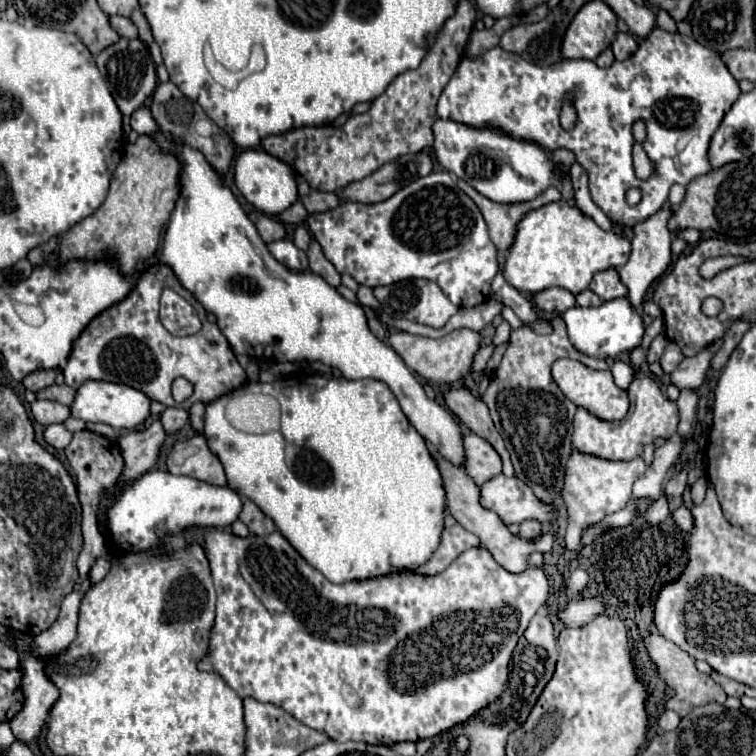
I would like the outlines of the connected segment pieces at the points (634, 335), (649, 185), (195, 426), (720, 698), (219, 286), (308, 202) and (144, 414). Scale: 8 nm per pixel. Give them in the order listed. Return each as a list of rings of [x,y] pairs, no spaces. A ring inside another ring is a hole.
[[[617,297],[613,301],[603,301],[599,307],[579,307],[575,305],[573,309],[567,309],[563,313],[563,321],[567,325],[567,333],[571,343],[593,357],[601,357],[601,359],[613,359],[619,353],[627,353],[633,347],[639,345],[643,333],[645,333],[645,325],[643,325],[643,317],[637,309],[633,309],[633,305],[629,305],[629,299],[625,297]]]
[[[657,27],[649,33],[649,37],[639,43],[635,57],[615,61],[607,69],[597,67],[595,61],[589,59],[565,59],[551,67],[537,67],[525,61],[521,55],[509,53],[501,47],[493,47],[475,59],[465,57],[457,67],[455,75],[441,91],[437,115],[441,119],[461,121],[473,127],[501,127],[509,135],[535,141],[549,151],[555,151],[557,147],[567,147],[575,151],[577,161],[589,175],[589,191],[595,205],[599,205],[613,223],[633,227],[637,221],[653,215],[663,207],[669,197],[669,187],[673,183],[687,185],[695,177],[701,177],[709,171],[709,157],[705,157],[705,149],[709,149],[709,137],[713,137],[717,125],[721,125],[721,117],[725,117],[725,113],[731,109],[739,95],[739,83],[729,73],[719,53],[715,53],[713,49],[705,49],[705,45],[697,45],[693,37],[667,33]],[[567,91],[575,93],[577,125],[573,131],[565,131],[559,125],[561,101]],[[635,119],[643,119],[647,123],[647,139],[643,141],[643,149],[657,167],[655,175],[651,175],[649,179],[639,179],[633,169],[631,147],[635,139],[631,133],[631,125]],[[631,187],[641,189],[643,195],[635,207],[627,205],[625,201],[625,193]]]
[[[195,403],[189,409],[189,423],[193,431],[201,431],[203,423],[205,423],[205,405],[203,403]]]
[[[649,633],[649,635],[645,635],[645,649],[647,649],[651,661],[653,661],[655,667],[657,667],[659,679],[661,679],[667,687],[671,687],[671,689],[675,691],[675,693],[673,693],[673,699],[667,699],[667,703],[665,703],[667,709],[677,711],[681,717],[685,717],[685,715],[689,715],[689,713],[691,713],[695,707],[699,707],[699,705],[725,703],[725,699],[727,699],[725,691],[723,691],[709,675],[699,673],[699,671],[695,669],[693,659],[691,659],[685,651],[681,651],[675,643],[667,641],[667,639],[661,637],[661,635]]]
[[[147,105],[139,107],[131,115],[131,127],[137,133],[155,133],[161,143],[161,149],[169,153],[177,153],[179,159],[183,161],[181,197],[171,213],[171,219],[165,231],[161,263],[167,263],[177,273],[177,279],[181,281],[181,285],[185,285],[185,289],[189,289],[207,311],[215,313],[217,325],[221,333],[225,333],[225,339],[229,341],[233,353],[235,355],[245,353],[253,359],[255,357],[261,359],[261,353],[267,353],[267,351],[273,357],[281,353],[285,361],[303,361],[303,359],[323,361],[325,365],[337,367],[345,379],[365,379],[365,377],[379,379],[391,387],[391,391],[399,399],[403,413],[407,415],[411,425],[423,435],[423,439],[433,443],[447,461],[453,461],[453,465],[457,467],[465,467],[465,449],[461,445],[463,433],[459,423],[445,407],[441,407],[437,401],[425,395],[421,383],[407,369],[401,357],[387,343],[379,341],[371,333],[363,307],[359,303],[351,303],[345,297],[341,297],[337,289],[331,287],[321,275],[313,271],[291,271],[291,269],[285,269],[281,263],[277,263],[269,253],[267,244],[257,233],[255,225],[247,219],[233,193],[221,183],[219,175],[211,169],[205,157],[187,145],[173,145],[167,139],[163,139],[157,133],[157,125]]]
[[[299,181],[299,201],[305,205],[309,213],[321,213],[341,205],[341,199],[337,193],[321,193],[321,191],[309,189],[307,181]]]
[[[85,381],[77,389],[75,403],[71,405],[73,417],[93,423],[107,423],[113,429],[135,429],[139,423],[145,423],[151,415],[151,401],[145,393],[137,393],[137,389],[129,389],[129,385],[109,385],[109,381]]]

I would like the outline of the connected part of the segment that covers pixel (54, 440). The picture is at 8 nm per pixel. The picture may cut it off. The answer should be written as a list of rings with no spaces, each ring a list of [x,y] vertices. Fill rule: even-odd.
[[[55,423],[55,425],[49,425],[43,433],[43,439],[47,445],[55,447],[55,449],[65,449],[71,439],[73,439],[73,433],[63,425],[63,423]]]

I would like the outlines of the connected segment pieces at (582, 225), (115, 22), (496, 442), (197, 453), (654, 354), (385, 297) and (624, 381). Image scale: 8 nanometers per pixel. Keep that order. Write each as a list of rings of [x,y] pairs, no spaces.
[[[567,201],[543,205],[541,209],[529,211],[521,219],[515,245],[507,255],[505,277],[515,289],[523,293],[563,287],[575,295],[589,287],[589,281],[597,271],[621,267],[627,263],[631,241],[623,235],[623,231],[623,225],[613,225],[609,231],[603,231],[589,215],[585,215],[577,205],[569,205]]]
[[[115,15],[115,17],[111,17],[111,25],[113,25],[113,29],[115,29],[121,37],[127,37],[127,39],[137,39],[137,37],[139,37],[139,31],[137,31],[135,23],[129,21],[127,17]]]
[[[461,387],[461,389],[449,389],[447,395],[445,395],[445,405],[451,409],[453,415],[457,415],[473,433],[485,437],[495,449],[497,453],[503,457],[503,473],[507,477],[513,475],[513,465],[509,461],[509,453],[501,441],[501,435],[497,433],[493,421],[491,421],[491,415],[489,415],[489,409],[487,405],[475,397],[467,387]]]
[[[197,433],[189,441],[177,441],[167,455],[167,467],[173,475],[189,475],[213,485],[227,485],[223,465],[207,447],[203,433]]]
[[[661,333],[661,335],[657,335],[657,337],[653,339],[653,343],[651,343],[649,351],[647,351],[647,361],[649,361],[649,363],[659,361],[659,357],[663,355],[663,351],[665,351],[667,343],[669,343],[669,339],[667,339],[663,333]]]
[[[405,279],[387,287],[375,287],[373,289],[375,297],[379,299],[383,311],[395,319],[411,319],[423,325],[431,325],[435,329],[445,327],[445,323],[457,313],[457,305],[453,305],[445,293],[441,291],[441,287],[435,281],[429,279]]]
[[[613,361],[613,363],[611,363],[611,373],[613,373],[613,377],[615,377],[615,383],[617,383],[621,389],[627,389],[627,387],[629,387],[629,383],[631,383],[631,379],[633,379],[633,369],[631,369],[627,363],[623,363],[623,361]]]

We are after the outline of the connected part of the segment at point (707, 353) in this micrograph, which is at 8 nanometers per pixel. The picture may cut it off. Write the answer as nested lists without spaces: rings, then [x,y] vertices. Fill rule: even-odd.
[[[717,339],[713,341],[713,345],[709,345],[709,349],[703,349],[693,357],[685,357],[681,365],[671,373],[671,383],[675,383],[679,389],[683,387],[699,389],[705,383],[713,355],[719,351],[721,345],[723,345],[723,339]]]

